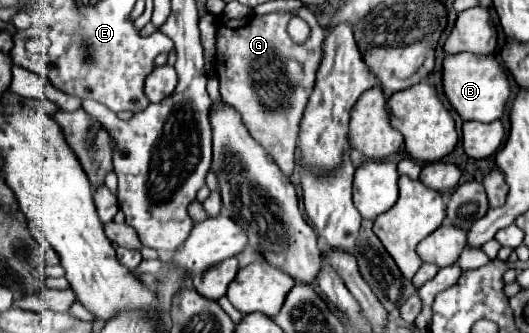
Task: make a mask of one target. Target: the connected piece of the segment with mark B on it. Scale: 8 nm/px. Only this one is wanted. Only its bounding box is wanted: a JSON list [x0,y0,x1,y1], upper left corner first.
[443,54,509,122]

